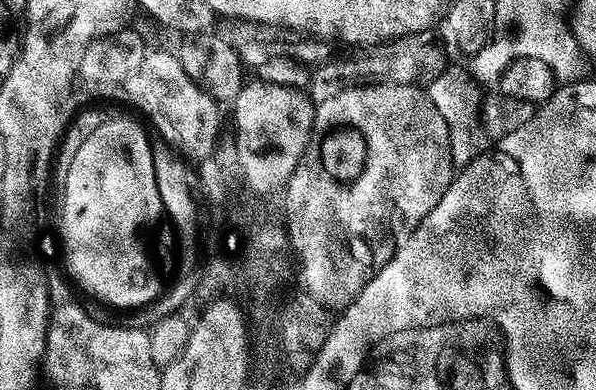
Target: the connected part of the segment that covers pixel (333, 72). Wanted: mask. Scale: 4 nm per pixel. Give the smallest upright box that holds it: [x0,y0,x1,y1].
[308,39,448,106]

